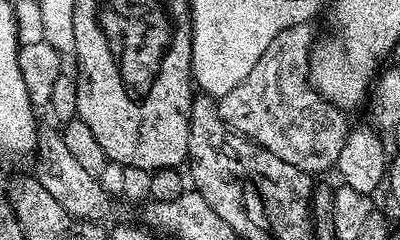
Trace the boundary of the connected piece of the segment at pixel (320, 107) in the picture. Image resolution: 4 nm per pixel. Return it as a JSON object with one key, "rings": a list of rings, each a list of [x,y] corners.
{"rings":[[[302,23],[284,29],[268,45],[268,49],[264,50],[248,77],[216,103],[222,122],[227,123],[233,131],[237,131],[245,139],[251,139],[253,143],[259,143],[264,149],[268,149],[268,153],[276,153],[280,161],[288,161],[288,165],[296,165],[296,169],[307,173],[326,171],[329,167],[331,170],[337,164],[346,138],[352,130],[352,124],[346,120],[347,112],[329,103],[310,84],[310,52],[316,41],[312,28],[310,23]]]}

